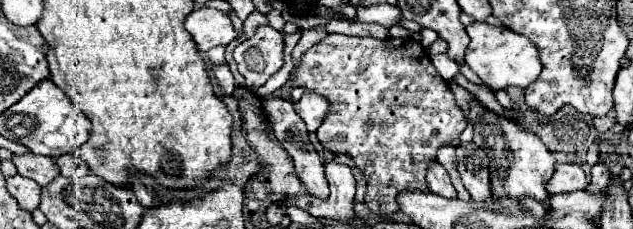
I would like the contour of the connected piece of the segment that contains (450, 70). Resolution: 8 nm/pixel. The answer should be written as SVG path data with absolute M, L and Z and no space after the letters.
M433 55L431 57L431 61L433 61L433 65L435 65L435 69L441 73L441 77L445 79L445 81L453 81L453 77L459 73L459 67L457 67L457 63L453 61L453 59L449 59L447 55Z

